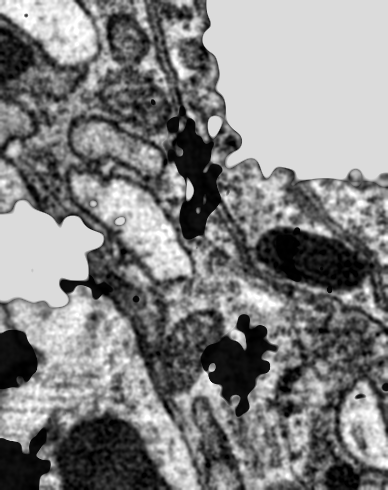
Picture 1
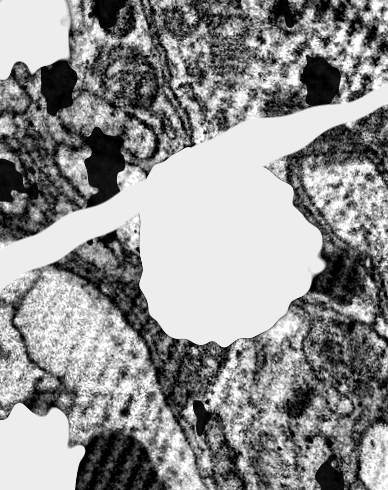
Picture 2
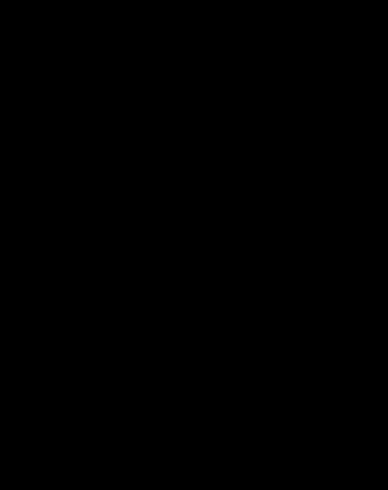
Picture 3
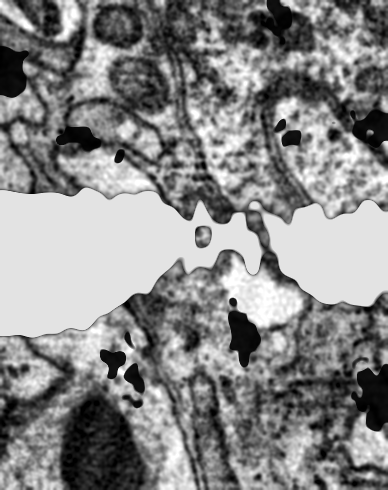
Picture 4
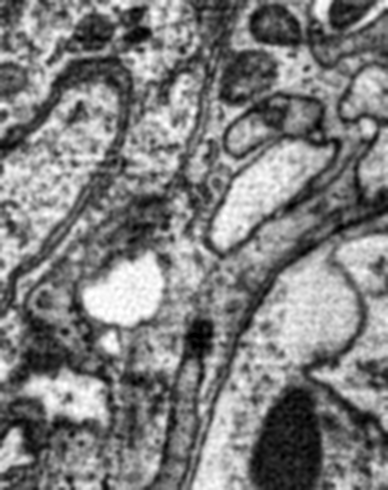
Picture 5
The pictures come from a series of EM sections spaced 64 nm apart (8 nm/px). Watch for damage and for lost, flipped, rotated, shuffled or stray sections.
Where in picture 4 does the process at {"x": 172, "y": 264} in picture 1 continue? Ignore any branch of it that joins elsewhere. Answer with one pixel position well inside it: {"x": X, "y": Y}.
{"x": 106, "y": 177}

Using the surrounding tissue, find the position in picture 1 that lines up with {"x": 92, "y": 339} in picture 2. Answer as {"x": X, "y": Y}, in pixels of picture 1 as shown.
{"x": 83, "y": 322}

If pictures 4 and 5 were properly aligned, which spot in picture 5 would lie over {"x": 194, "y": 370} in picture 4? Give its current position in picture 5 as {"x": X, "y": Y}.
{"x": 193, "y": 370}

